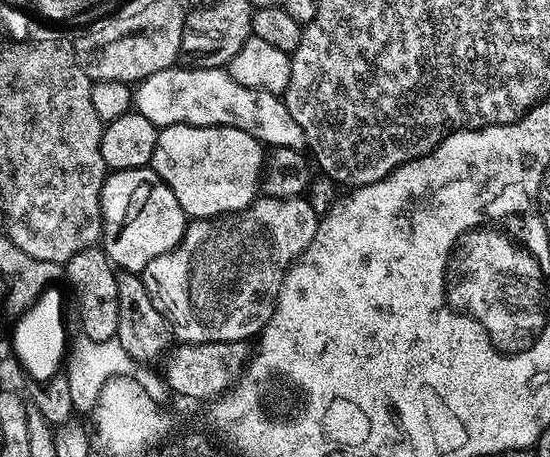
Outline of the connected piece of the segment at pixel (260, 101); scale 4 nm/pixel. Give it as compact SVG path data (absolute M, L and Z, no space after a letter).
M174 65L159 73L151 73L151 77L142 79L136 88L135 107L143 117L147 117L147 121L151 121L159 129L176 123L190 123L200 127L238 127L269 147L290 147L299 152L304 152L307 147L303 129L299 121L291 117L284 98L259 89L247 89L236 83L228 70L219 67Z

